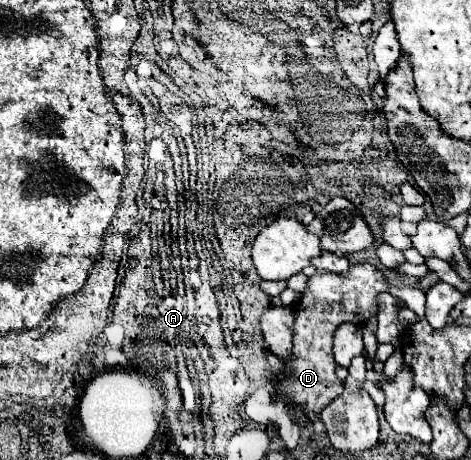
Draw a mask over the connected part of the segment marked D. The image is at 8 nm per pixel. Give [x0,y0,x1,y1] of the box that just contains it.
[278,262,388,414]

